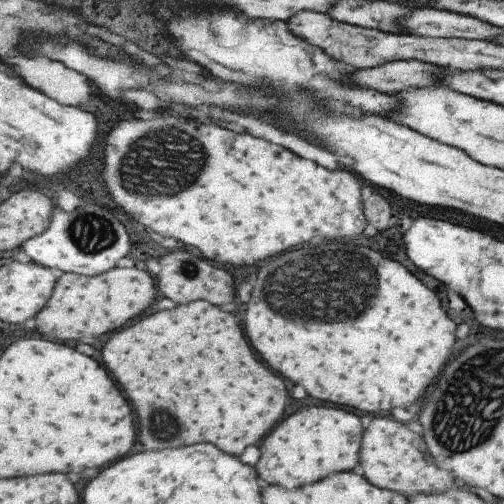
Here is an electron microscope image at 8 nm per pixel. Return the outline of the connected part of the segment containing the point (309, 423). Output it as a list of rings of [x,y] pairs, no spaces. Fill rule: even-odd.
[[[303,406],[265,438],[257,470],[271,484],[299,488],[329,472],[351,470],[360,460],[361,444],[361,420],[353,412],[335,406]]]

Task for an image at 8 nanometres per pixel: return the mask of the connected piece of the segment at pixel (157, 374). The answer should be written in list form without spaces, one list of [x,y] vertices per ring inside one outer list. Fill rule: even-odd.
[[[201,300],[155,312],[141,318],[137,324],[115,332],[105,344],[103,362],[121,388],[125,388],[129,400],[133,400],[133,408],[137,408],[141,444],[145,450],[213,442],[223,452],[243,454],[249,444],[259,444],[265,432],[269,432],[287,412],[289,392],[283,378],[259,362],[237,316],[211,302]]]

